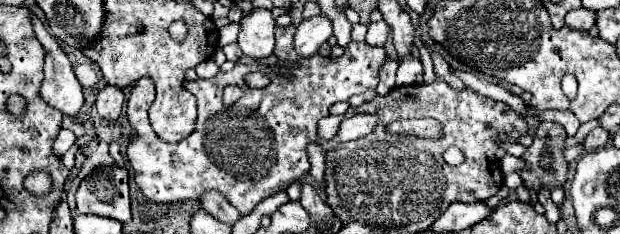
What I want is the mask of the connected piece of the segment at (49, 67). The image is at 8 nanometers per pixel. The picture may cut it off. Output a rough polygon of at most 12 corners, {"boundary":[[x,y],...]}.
{"boundary":[[32,16],[46,50],[40,98],[66,116],[84,104],[82,86],[58,42]]}

